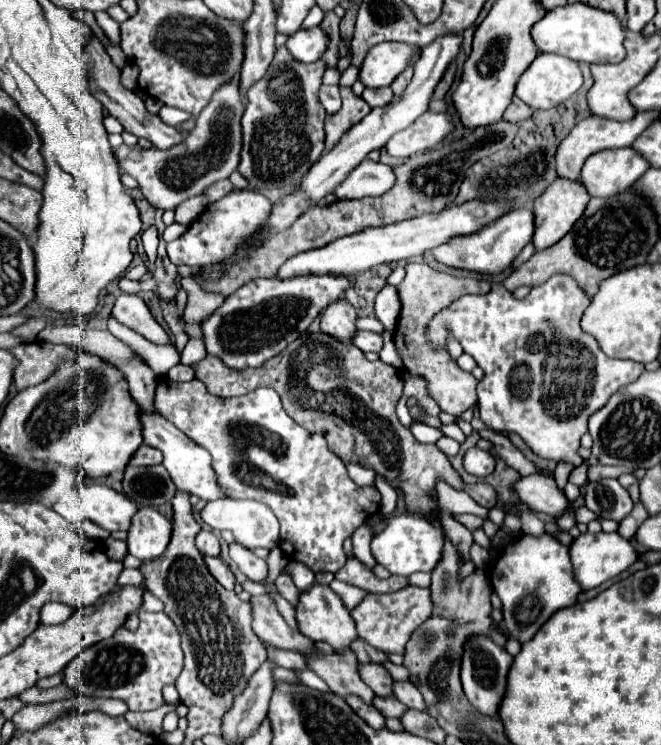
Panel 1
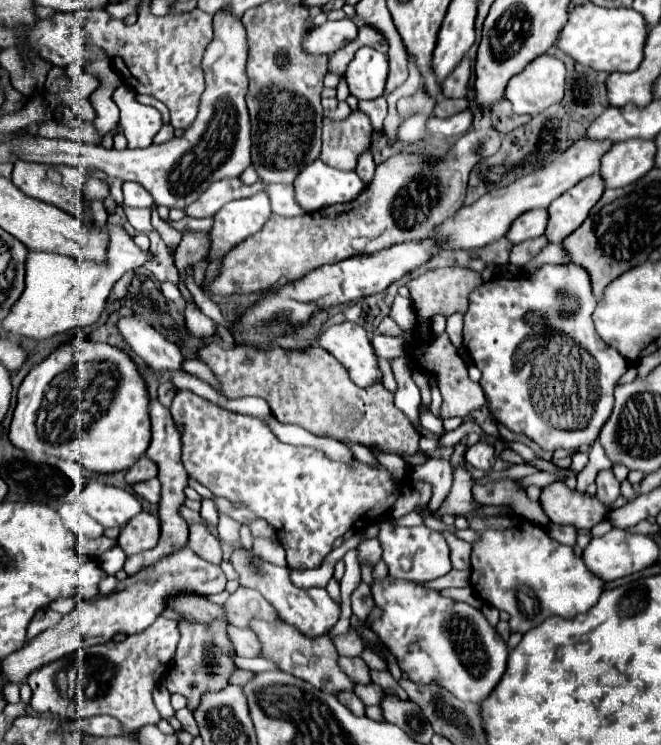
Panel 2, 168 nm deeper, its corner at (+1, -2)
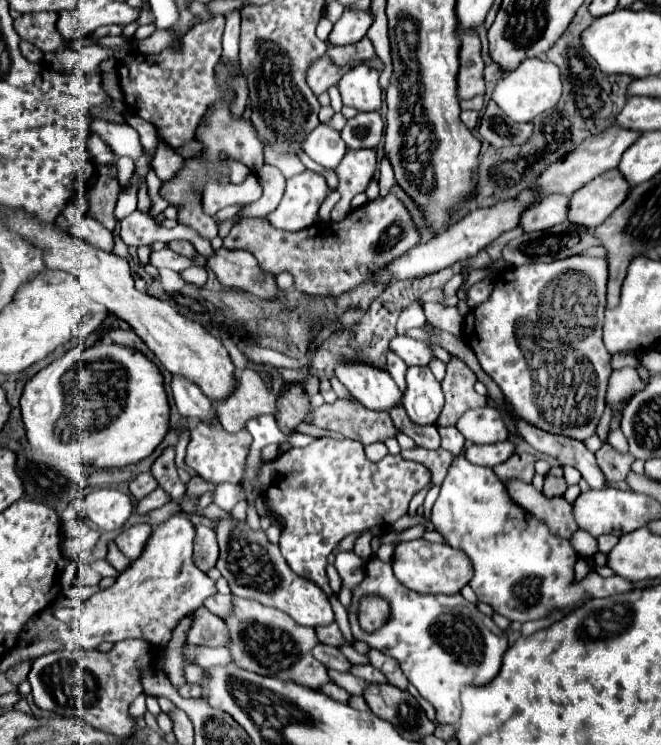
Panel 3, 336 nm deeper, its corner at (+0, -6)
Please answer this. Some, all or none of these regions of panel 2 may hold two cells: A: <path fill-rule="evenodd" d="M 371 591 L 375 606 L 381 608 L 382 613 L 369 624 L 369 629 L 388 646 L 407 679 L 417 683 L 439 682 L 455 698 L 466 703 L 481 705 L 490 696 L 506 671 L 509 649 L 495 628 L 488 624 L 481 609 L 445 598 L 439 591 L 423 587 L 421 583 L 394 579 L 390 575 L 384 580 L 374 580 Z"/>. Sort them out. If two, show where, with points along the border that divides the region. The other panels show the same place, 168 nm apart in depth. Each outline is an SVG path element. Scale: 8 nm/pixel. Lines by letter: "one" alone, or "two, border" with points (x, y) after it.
A: one

